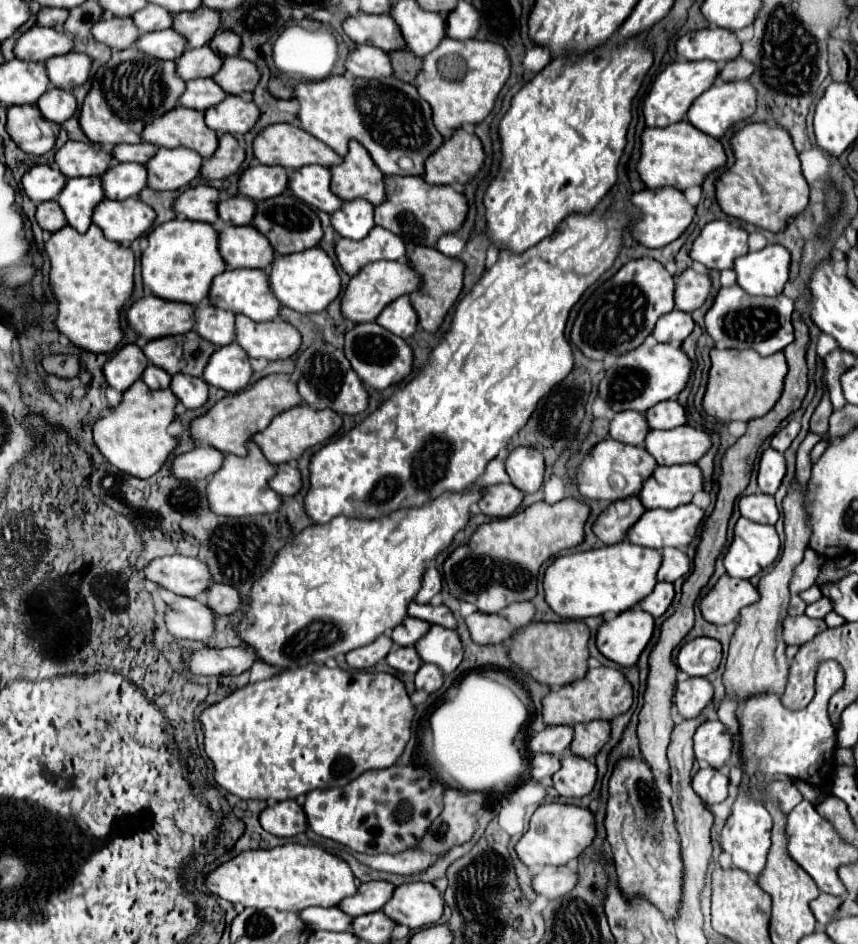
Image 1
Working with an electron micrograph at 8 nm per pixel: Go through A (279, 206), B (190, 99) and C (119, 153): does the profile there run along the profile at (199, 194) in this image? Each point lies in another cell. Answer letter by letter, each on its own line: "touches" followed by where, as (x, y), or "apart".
A: apart
B: apart
C: apart

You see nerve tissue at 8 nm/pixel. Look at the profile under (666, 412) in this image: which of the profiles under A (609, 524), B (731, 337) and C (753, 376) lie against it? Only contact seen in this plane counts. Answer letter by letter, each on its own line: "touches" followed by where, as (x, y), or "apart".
A: apart
B: apart
C: apart

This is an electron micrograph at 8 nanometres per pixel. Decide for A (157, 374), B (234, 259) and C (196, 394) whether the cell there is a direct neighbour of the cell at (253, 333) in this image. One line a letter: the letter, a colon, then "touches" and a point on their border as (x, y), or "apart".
A: apart
B: apart
C: apart

